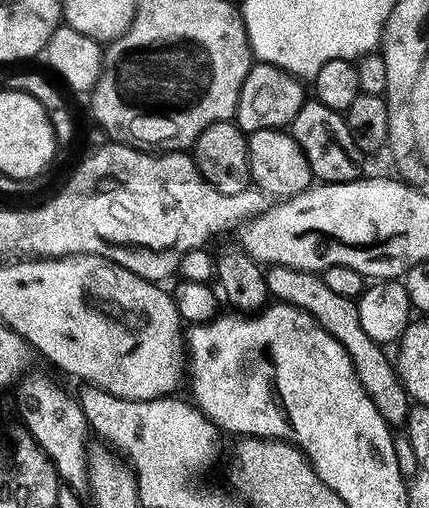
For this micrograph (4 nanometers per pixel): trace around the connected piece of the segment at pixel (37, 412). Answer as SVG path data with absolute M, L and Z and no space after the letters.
M27 373L17 383L18 406L22 409L21 425L29 426L34 442L44 448L50 457L50 465L56 468L59 479L76 492L87 489L87 451L86 434L88 427L82 411L81 401L74 398L62 386L57 386L46 374Z

